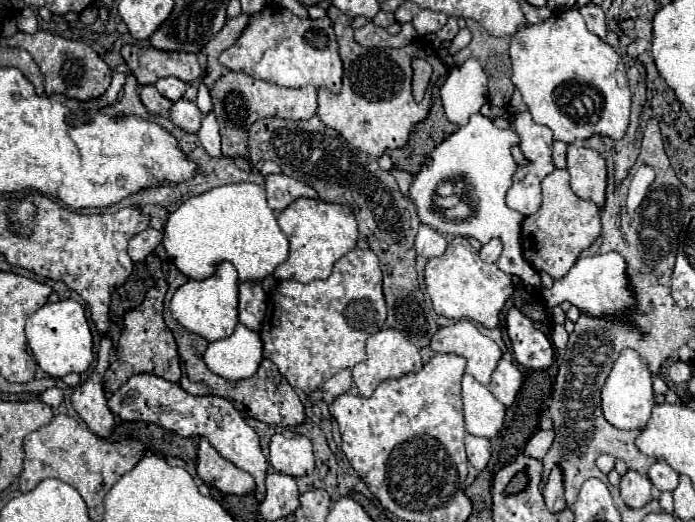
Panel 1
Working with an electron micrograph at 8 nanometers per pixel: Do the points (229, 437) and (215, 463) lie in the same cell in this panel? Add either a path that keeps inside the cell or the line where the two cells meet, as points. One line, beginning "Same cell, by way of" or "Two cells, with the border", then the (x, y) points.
Two cells, with the border (202, 438), (206, 438), (223, 458), (230, 460), (237, 468), (253, 476), (256, 484), (256, 491), (254, 493)

